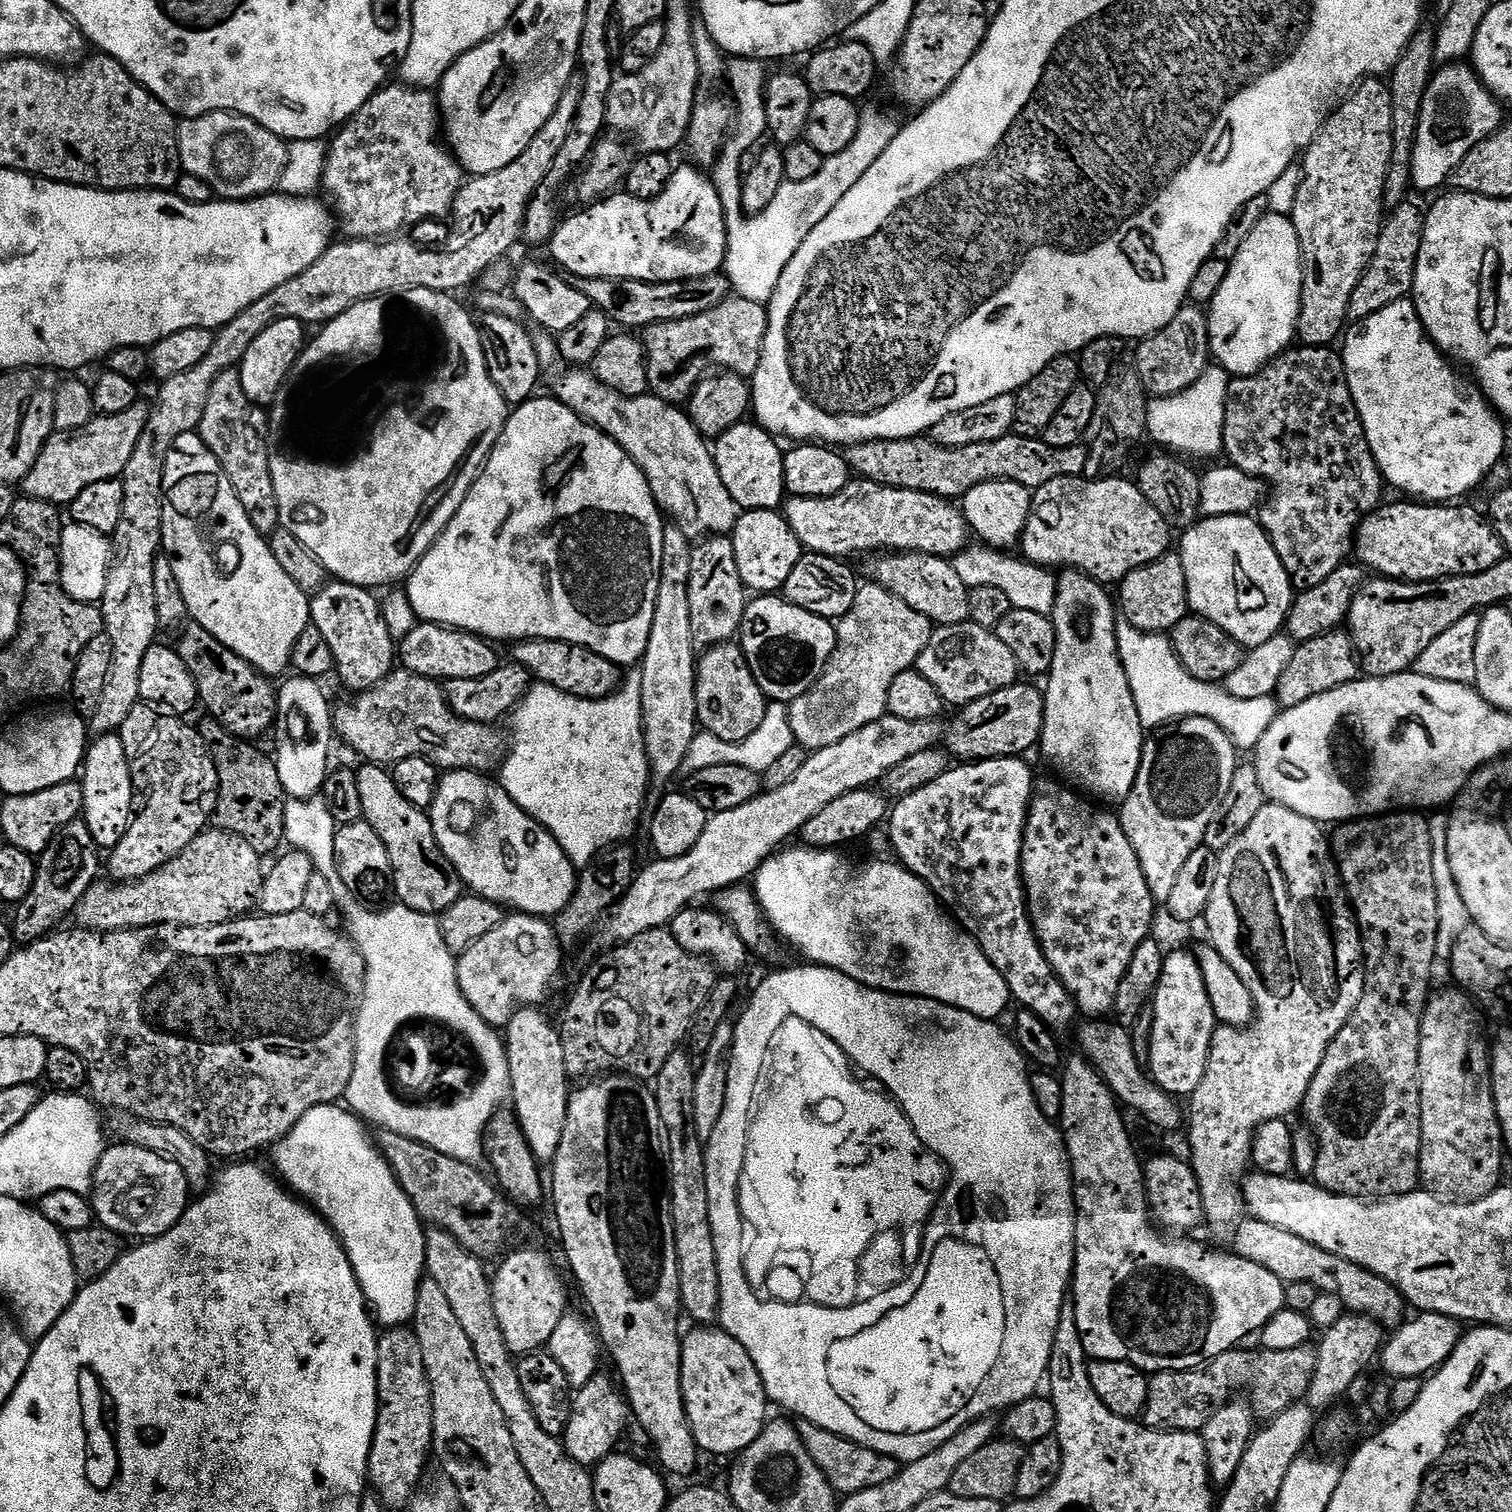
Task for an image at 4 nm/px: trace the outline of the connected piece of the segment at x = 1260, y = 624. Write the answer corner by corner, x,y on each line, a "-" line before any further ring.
1247,515
1247,516
1210,516
1207,518
1201,518
1199,520
1197,520
1196,523
1193,524
1191,528
1187,529
1187,531
1185,531
1183,533
1183,535
1181,535
1181,536
1184,536
1184,537
1182,537
1180,540
1180,545
1178,545
1178,551
1180,553
1180,557
1182,558
1182,566
1184,567
1184,573
1186,574
1186,586
1188,587
1188,606
1189,606
1189,609
1191,609
1191,611
1193,613
1196,612
1195,615
1197,617
1208,620
1214,626
1218,626
1223,632
1225,632
1226,634
1230,634
1230,638
1232,640
1236,641
1237,644
1243,646
1245,649
1248,649
1248,650
1257,648
1258,646
1262,646
1270,638
1274,638
1275,636
1281,635
1282,629
1285,627
1286,621
1288,619
1288,611
1292,609
1292,602
1294,599
1294,591
1292,592
1293,577
1290,575
1290,572
1289,572
1290,577
1288,577
1288,572
1286,569
1284,569
1285,561
1281,558
1280,555
1278,555
1278,553
1276,553
1276,548
1272,544
1272,541
1269,540
1268,533
1264,531
1263,527
1261,527
1261,525
1259,523
1257,523
1257,521
1255,519
1253,519
1253,517
1251,515

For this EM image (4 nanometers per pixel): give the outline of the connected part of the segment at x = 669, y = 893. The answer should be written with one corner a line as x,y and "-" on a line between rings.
886,714
878,722
842,738
842,742
834,742
834,746
815,749
805,759
802,770
798,770
798,774
794,774
794,778
790,778
786,786
769,792
761,791
759,796
750,801
737,803
734,808
717,811
709,819
706,830
702,830
702,838
698,838
696,845
685,856
669,860
653,859
653,864
648,864
641,872
639,869
635,873
628,891
620,897
611,913
613,930
621,936
619,938
621,941
627,942
638,934
663,929
671,925
672,921
689,907
687,904
691,900
706,892
714,894
731,884
747,881
749,877
759,872
760,865
781,847
779,844
783,840
790,839
795,832
797,835
806,822
814,818
814,814
818,814
818,810
830,806
830,802
842,798
848,792
867,789
874,780
881,781
885,773
898,766
898,762
906,762
906,758
933,747
932,727
933,725
928,722
922,724
906,722
902,718

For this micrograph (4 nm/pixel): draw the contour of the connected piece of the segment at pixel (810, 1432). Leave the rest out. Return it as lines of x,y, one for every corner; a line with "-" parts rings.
800,1420
796,1424
796,1433
802,1438
810,1458
814,1458
818,1470
822,1470
822,1474
830,1482
833,1492
841,1497
858,1494
858,1490
870,1490
870,1486
882,1486
898,1475
902,1467
901,1461
895,1460
893,1456
835,1436
830,1430
822,1430
809,1420

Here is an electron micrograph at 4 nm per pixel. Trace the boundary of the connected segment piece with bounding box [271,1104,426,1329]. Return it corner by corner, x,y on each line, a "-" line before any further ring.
319,1104
311,1108
281,1140
277,1140
271,1152
276,1159
276,1168
285,1180
283,1183
301,1201
311,1205
316,1216
335,1233
364,1292
365,1301
370,1305
375,1323
384,1324
385,1329
399,1328
411,1325
416,1315
420,1281
426,1272
426,1228
410,1198
396,1181
396,1174
377,1141
368,1137
367,1130
365,1121
347,1107

